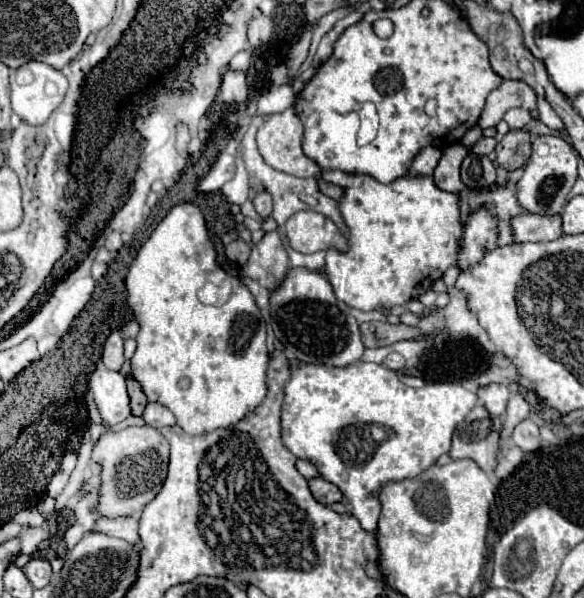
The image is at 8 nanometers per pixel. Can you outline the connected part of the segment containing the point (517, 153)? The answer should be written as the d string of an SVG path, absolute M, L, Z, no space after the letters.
M510 130L496 146L496 162L504 170L526 166L532 152L532 138L526 130Z

